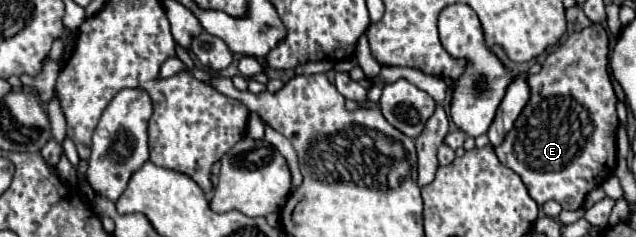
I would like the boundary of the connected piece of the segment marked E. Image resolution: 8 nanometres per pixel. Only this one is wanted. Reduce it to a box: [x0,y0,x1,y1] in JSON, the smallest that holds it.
[494,24,620,210]

